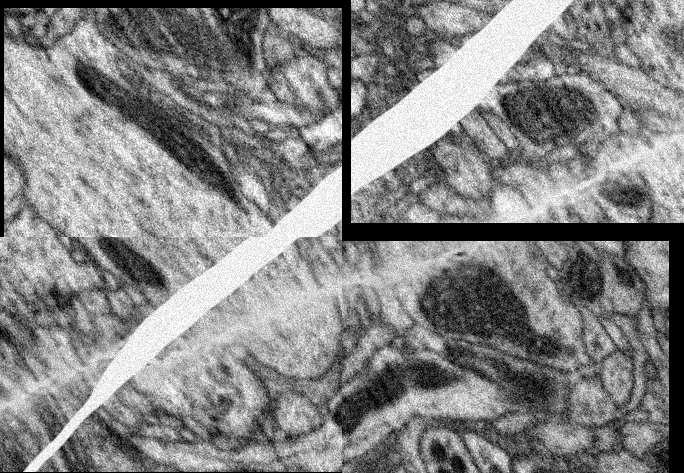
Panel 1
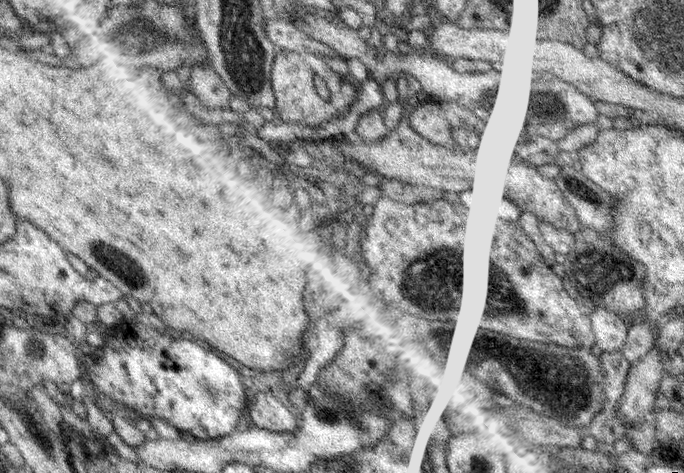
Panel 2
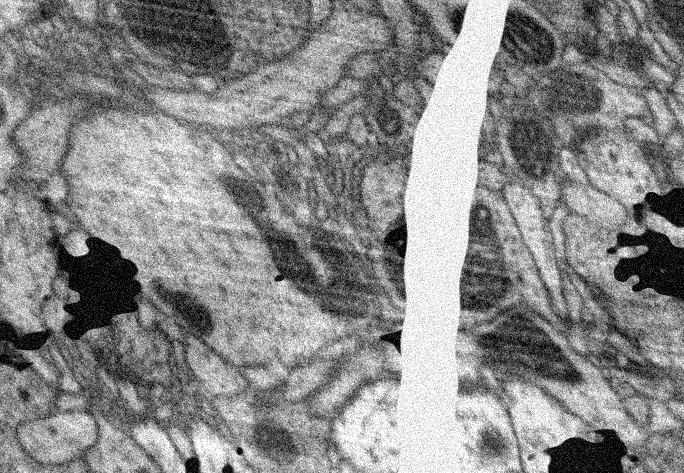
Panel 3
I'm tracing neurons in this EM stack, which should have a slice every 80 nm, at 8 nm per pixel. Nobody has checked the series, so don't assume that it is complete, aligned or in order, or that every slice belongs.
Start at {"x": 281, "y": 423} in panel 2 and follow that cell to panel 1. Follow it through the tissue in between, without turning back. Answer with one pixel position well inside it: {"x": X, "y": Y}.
{"x": 296, "y": 415}

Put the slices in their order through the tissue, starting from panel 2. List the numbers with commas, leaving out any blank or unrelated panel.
2, 1, 3

